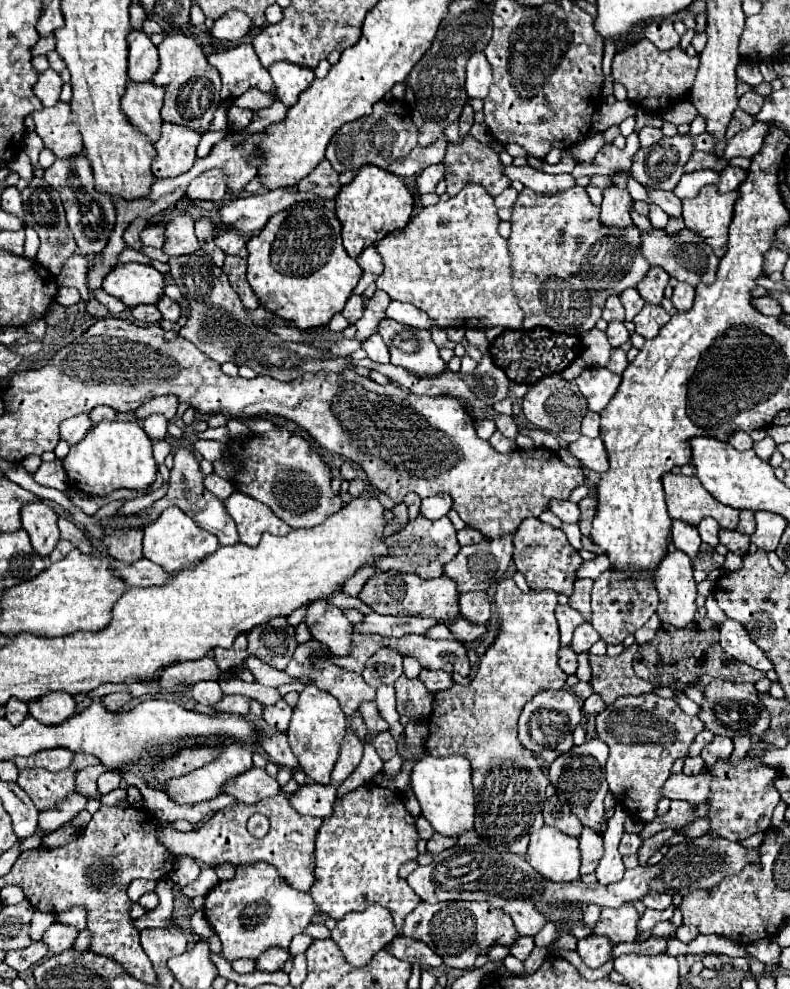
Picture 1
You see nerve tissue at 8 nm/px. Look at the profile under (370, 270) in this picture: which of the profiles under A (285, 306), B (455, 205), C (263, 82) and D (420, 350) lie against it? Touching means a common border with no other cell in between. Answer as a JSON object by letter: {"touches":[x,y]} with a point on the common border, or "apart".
{"A":{"touches":[360,275]},"B":{"touches":[381,259]},"C":"apart","D":"apart"}

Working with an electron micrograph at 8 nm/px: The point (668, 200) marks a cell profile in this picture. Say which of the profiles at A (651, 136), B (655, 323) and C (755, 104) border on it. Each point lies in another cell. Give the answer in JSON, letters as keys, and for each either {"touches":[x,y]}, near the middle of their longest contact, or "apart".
{"A":"apart","B":"apart","C":"apart"}

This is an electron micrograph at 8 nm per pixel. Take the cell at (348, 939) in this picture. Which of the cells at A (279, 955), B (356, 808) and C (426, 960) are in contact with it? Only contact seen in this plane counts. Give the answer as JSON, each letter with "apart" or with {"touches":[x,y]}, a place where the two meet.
{"A":"apart","B":{"touches":[361,911]},"C":{"touches":[390,941]}}

